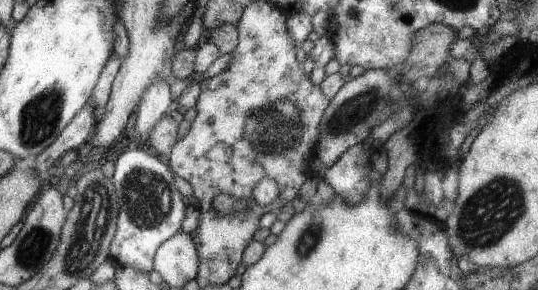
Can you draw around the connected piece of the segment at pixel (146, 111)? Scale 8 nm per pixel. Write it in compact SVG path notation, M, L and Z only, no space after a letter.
M156 79L146 86L146 89L140 94L136 104L136 122L134 122L137 138L147 140L148 132L152 126L168 112L170 104L169 85L161 79Z

